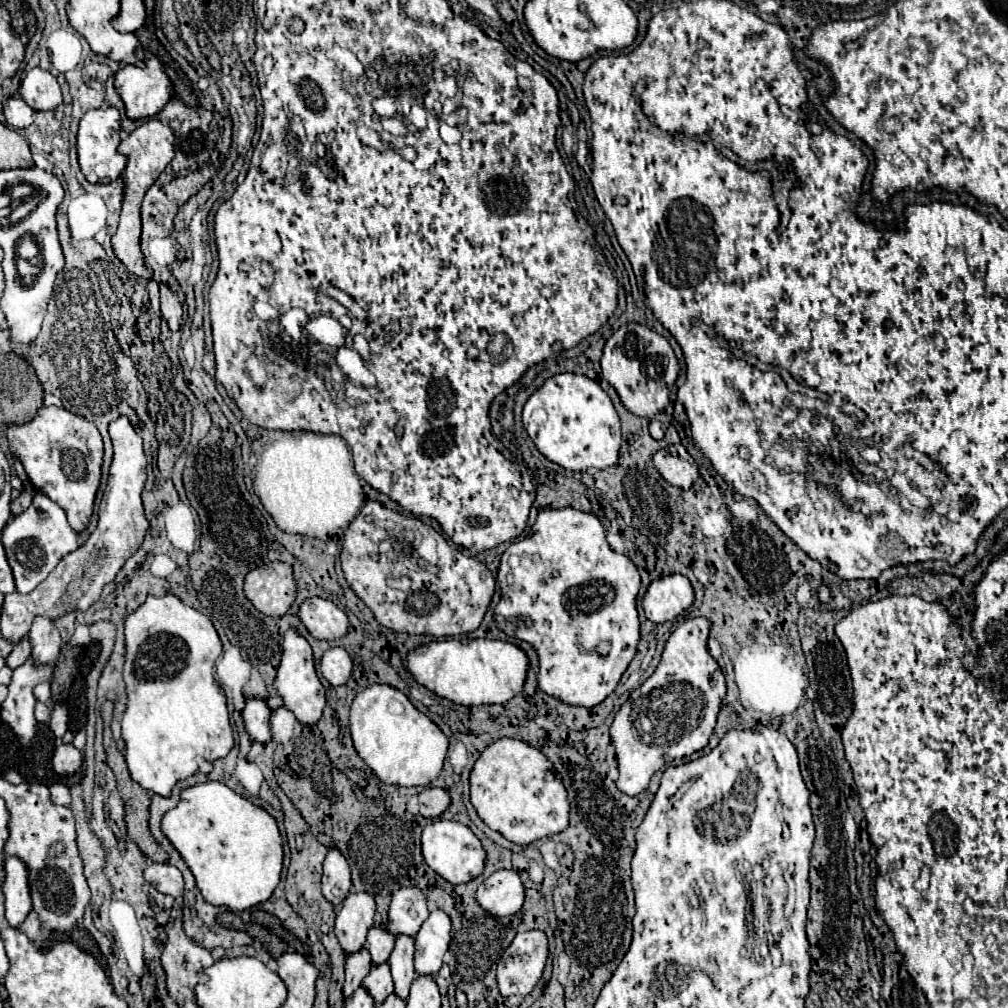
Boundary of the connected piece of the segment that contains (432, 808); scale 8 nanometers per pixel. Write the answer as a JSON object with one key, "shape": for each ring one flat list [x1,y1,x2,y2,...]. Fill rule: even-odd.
{"shape":[[427,787,417,797,419,797,419,813,431,819,439,817,451,803,449,793,445,789,435,789,435,787]]}

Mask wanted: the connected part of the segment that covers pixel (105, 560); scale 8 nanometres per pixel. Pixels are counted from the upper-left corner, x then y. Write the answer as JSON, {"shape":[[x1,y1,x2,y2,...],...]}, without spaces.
{"shape":[[119,417,109,425,109,435,113,441,113,463,109,471,107,489,99,507,99,525,91,533,85,545,69,553,59,561,55,571,35,587,35,591,21,595,5,595,1,611,1,633,11,643,19,643,31,629,35,617,57,619,69,611,87,611,101,595,101,589,115,579,125,561,141,547,143,537,149,529,149,521,143,513,141,491,147,481,147,457,143,453,141,437,135,433,127,417]]}

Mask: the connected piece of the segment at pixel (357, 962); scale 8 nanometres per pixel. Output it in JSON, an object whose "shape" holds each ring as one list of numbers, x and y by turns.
{"shape":[[361,949,359,953,353,953,347,957,345,963,345,983,343,983,343,997,349,1001,353,993,361,987,363,979,371,971,371,957,367,957,367,949]]}

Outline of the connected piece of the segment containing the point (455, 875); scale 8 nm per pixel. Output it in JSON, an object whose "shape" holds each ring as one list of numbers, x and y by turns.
{"shape":[[437,819,423,827,421,851,423,851,425,863,453,885,475,879,483,871,485,857,487,857,481,841,475,837,475,833,467,825,461,825,457,821,443,821,443,819]]}

